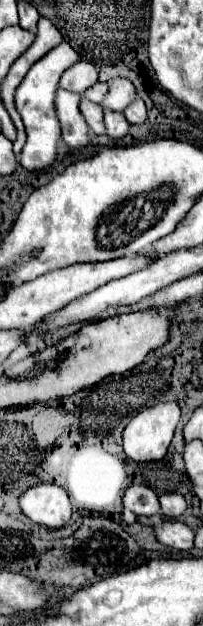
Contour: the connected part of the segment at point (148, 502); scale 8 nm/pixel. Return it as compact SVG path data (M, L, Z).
M131 484L123 492L123 508L131 510L137 516L155 516L161 512L157 494L151 488L139 484Z

